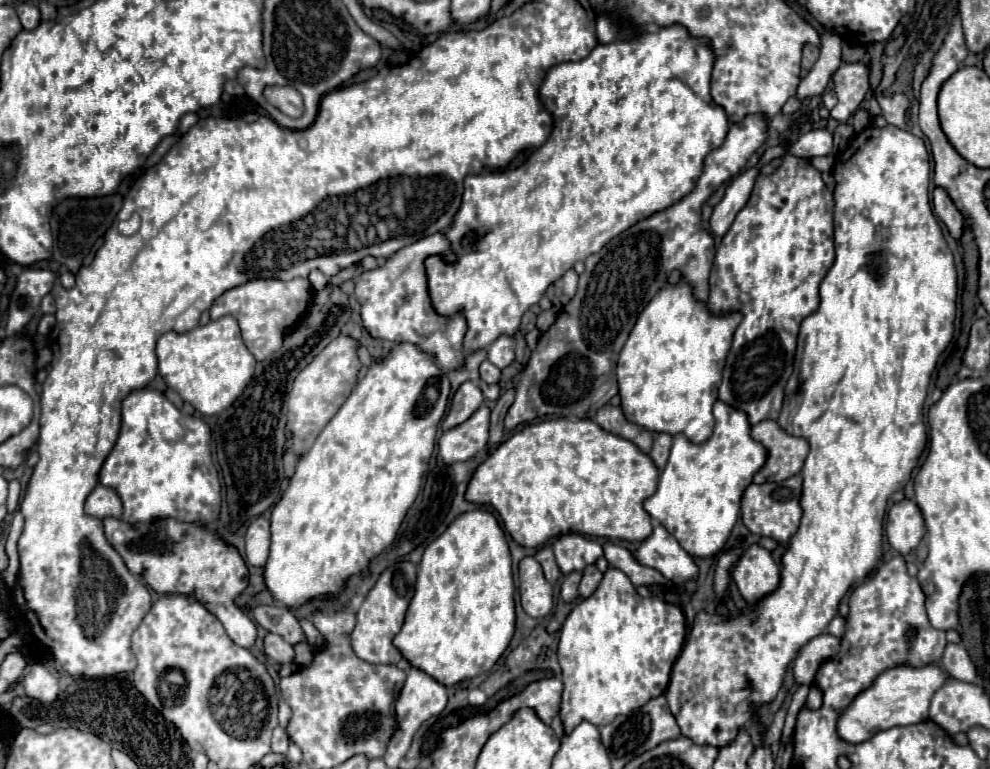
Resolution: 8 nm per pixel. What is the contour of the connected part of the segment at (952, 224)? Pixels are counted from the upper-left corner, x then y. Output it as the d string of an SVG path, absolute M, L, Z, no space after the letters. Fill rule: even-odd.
M935 188L935 192L933 192L933 208L935 208L935 214L939 216L939 220L947 226L949 234L955 240L959 240L961 234L963 234L963 216L955 208L955 204L951 202L951 198L947 196L947 192L943 188Z

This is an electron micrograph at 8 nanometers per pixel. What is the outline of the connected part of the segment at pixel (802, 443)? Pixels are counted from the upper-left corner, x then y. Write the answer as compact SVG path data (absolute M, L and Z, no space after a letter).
M775 420L759 422L757 426L753 426L751 436L769 452L767 464L755 474L753 484L781 482L801 472L803 462L809 454L809 444L805 438L787 434Z

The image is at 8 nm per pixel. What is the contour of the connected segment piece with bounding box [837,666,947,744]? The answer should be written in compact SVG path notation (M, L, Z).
M897 666L881 672L869 688L865 688L853 702L841 710L837 720L837 736L849 744L859 744L873 734L893 728L893 726L909 726L927 720L929 702L933 694L947 682L947 674L937 666L923 666L923 668L909 668Z

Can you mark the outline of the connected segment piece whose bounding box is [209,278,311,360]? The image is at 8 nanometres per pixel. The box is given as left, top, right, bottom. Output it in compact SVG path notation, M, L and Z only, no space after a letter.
M295 278L289 282L283 280L251 280L243 286L237 286L233 290L227 290L223 296L219 296L209 314L213 320L221 316L233 316L239 322L241 338L247 346L247 350L257 358L265 360L269 354L277 352L281 348L281 342L285 334L301 320L311 304L311 284L307 278Z

